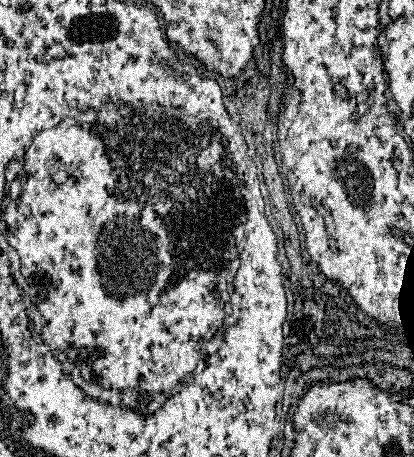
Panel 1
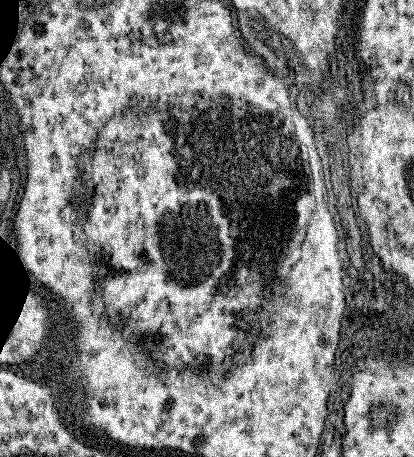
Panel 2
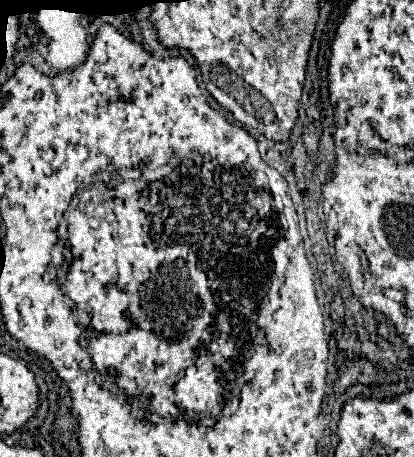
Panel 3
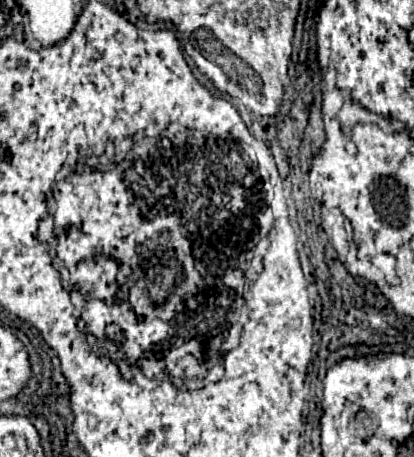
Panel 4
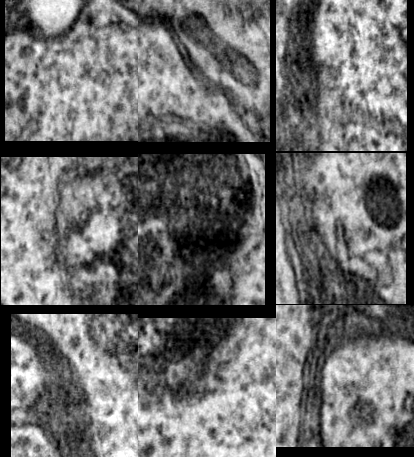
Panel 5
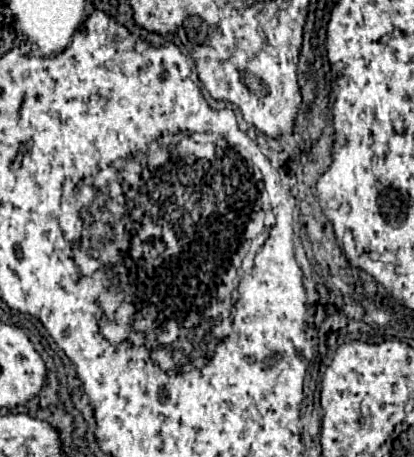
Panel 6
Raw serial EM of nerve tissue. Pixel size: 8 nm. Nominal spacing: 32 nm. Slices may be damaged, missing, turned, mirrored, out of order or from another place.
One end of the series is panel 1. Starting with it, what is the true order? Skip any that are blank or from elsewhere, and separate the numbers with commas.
1, 2, 3, 4, 5, 6

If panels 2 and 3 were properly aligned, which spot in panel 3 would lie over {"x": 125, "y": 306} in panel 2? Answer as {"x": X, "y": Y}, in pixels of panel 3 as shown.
{"x": 109, "y": 367}

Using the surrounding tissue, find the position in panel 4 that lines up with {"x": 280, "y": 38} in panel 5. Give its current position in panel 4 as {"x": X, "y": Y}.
{"x": 288, "y": 39}

